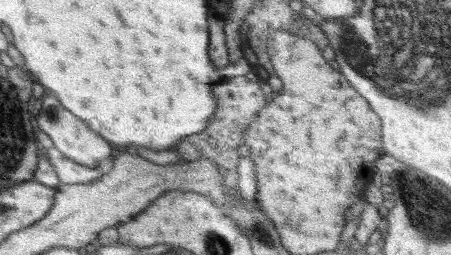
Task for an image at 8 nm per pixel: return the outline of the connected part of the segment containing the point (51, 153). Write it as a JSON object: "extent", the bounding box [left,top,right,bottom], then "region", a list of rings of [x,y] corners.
{"extent":[42,148,105,184],"region":[[[48,148],[42,154],[54,166],[59,181],[64,184],[90,183],[96,181],[105,172],[105,166],[88,167],[80,165],[62,155],[56,148]]]}

